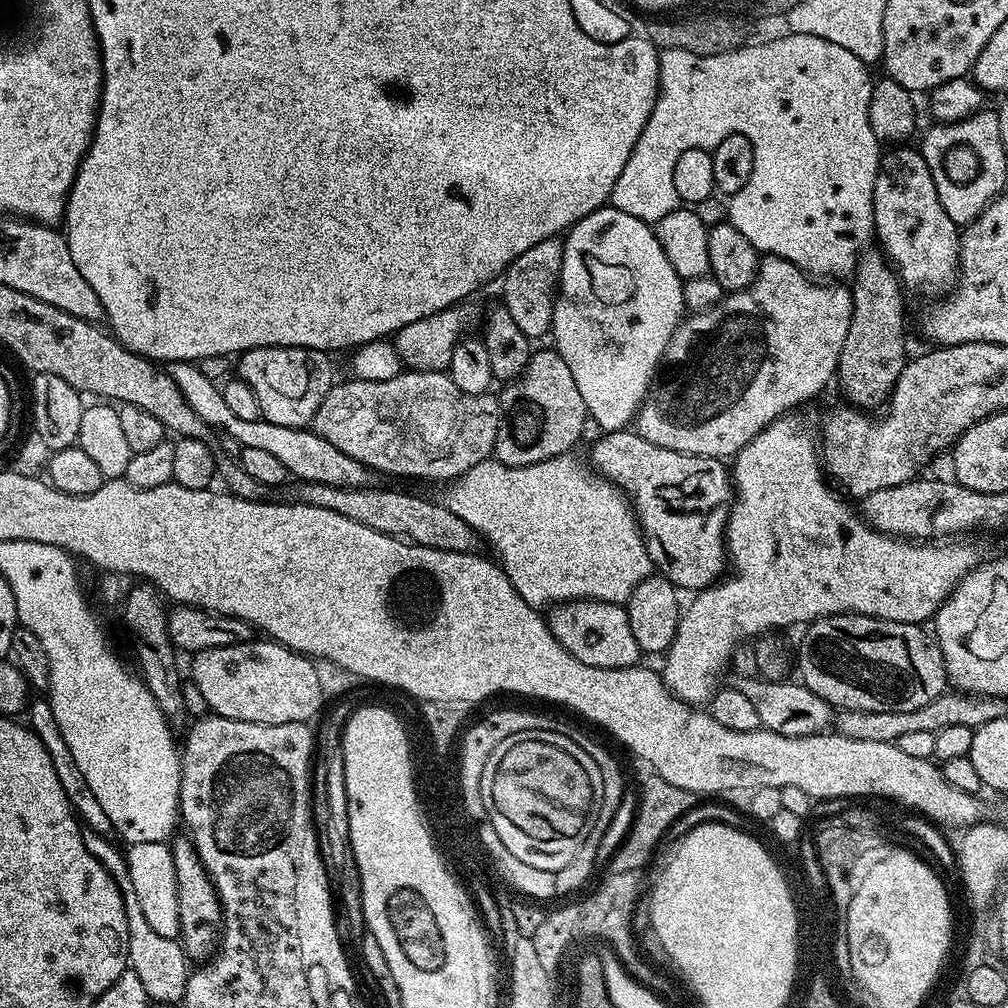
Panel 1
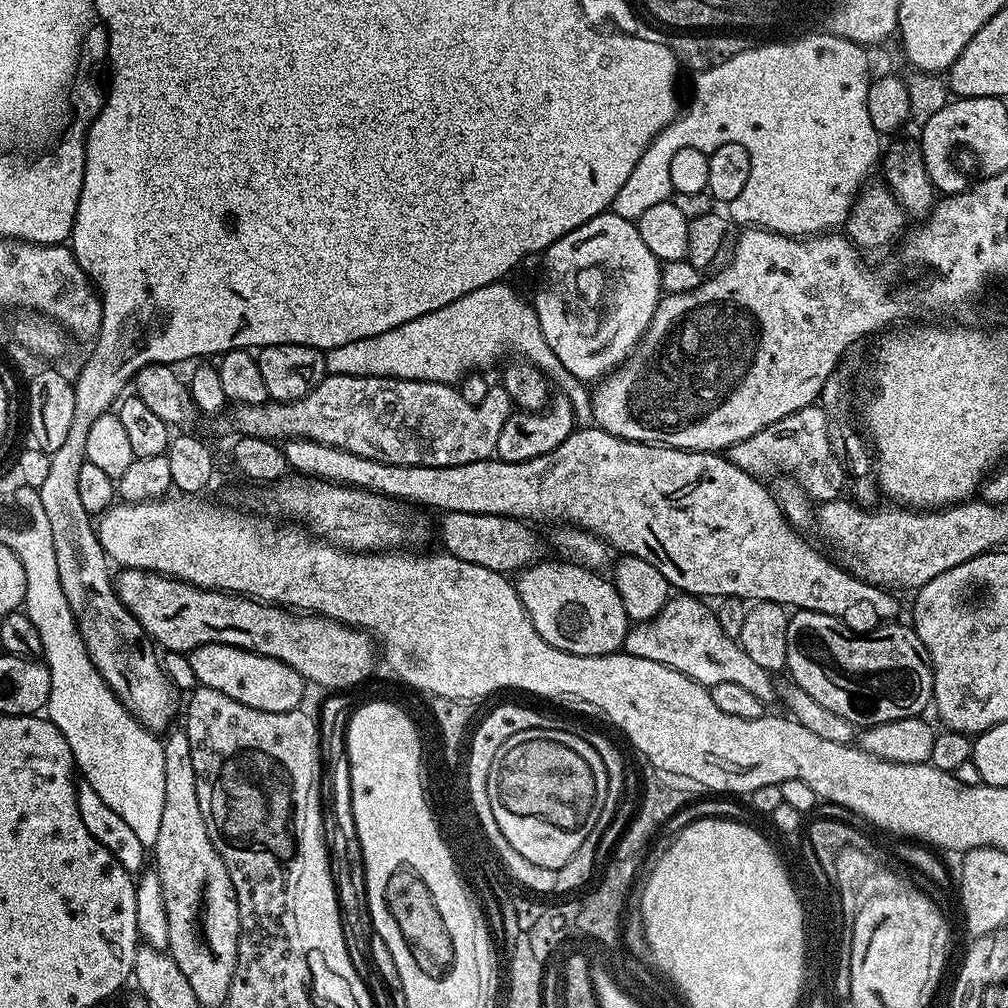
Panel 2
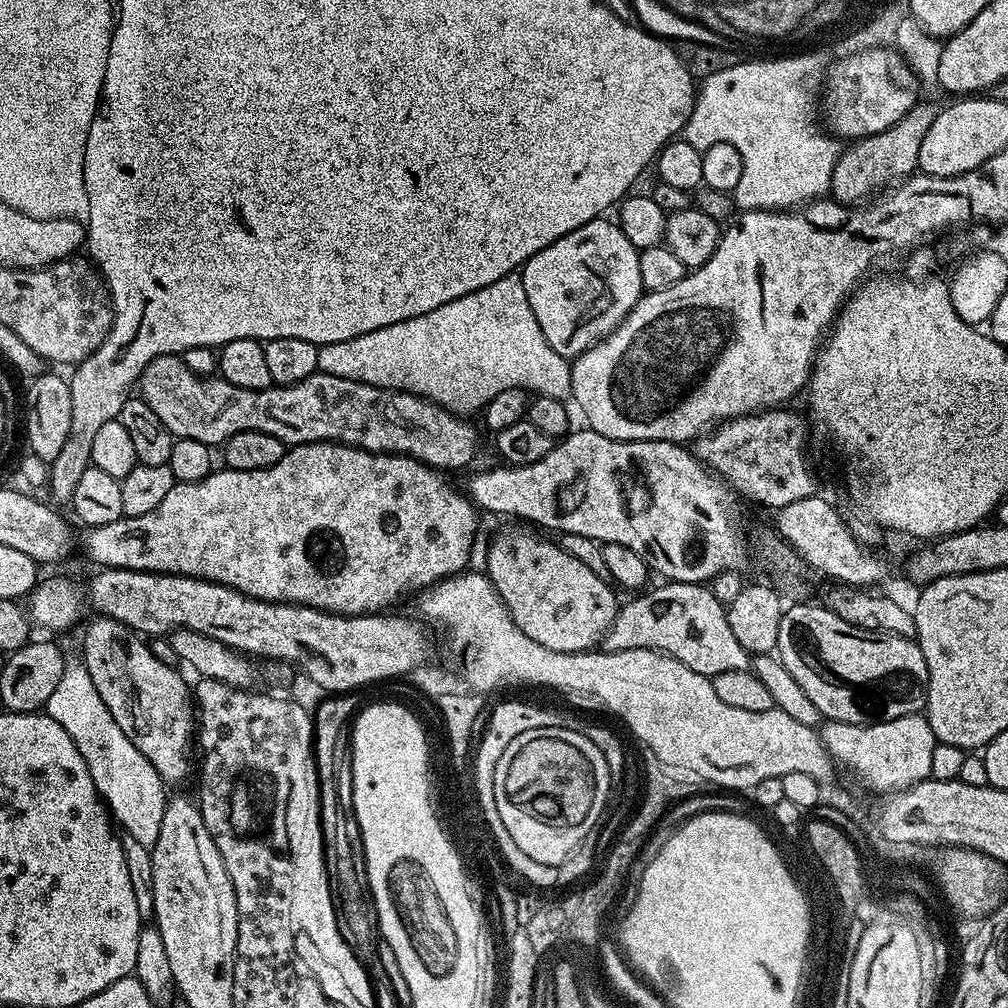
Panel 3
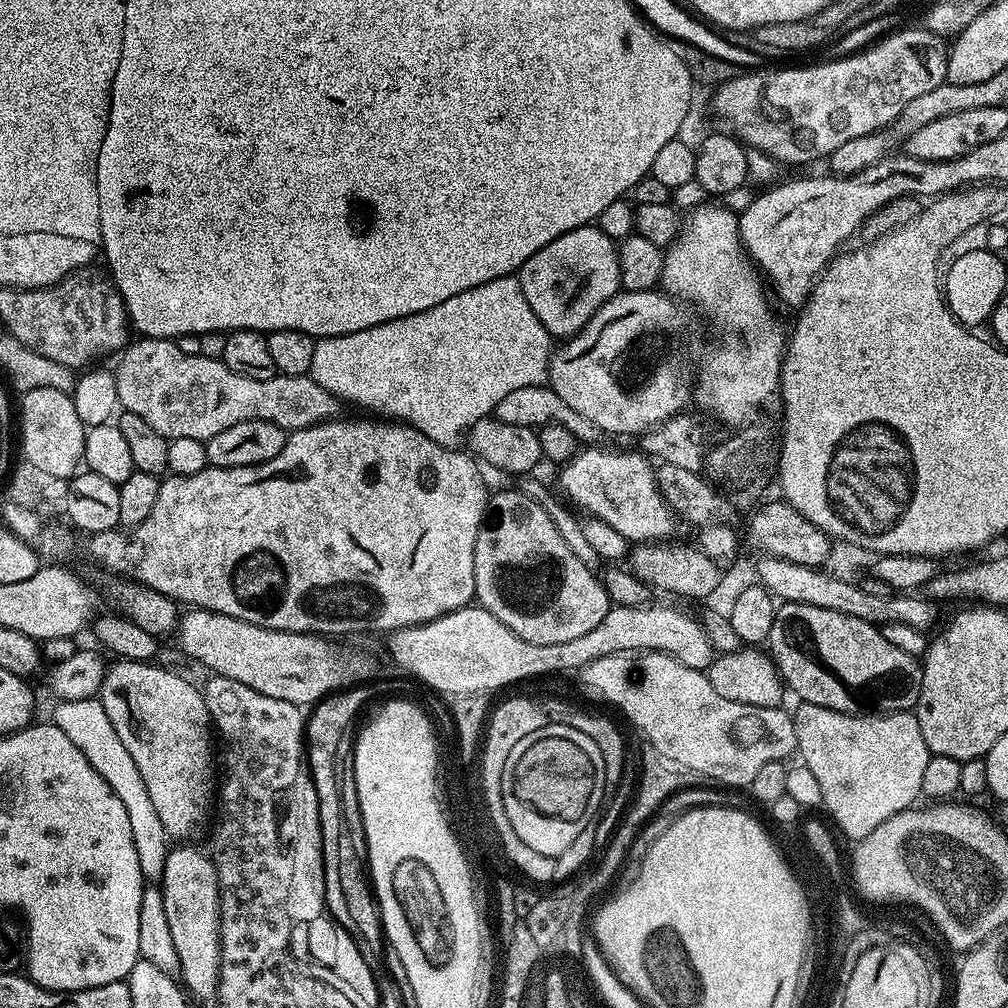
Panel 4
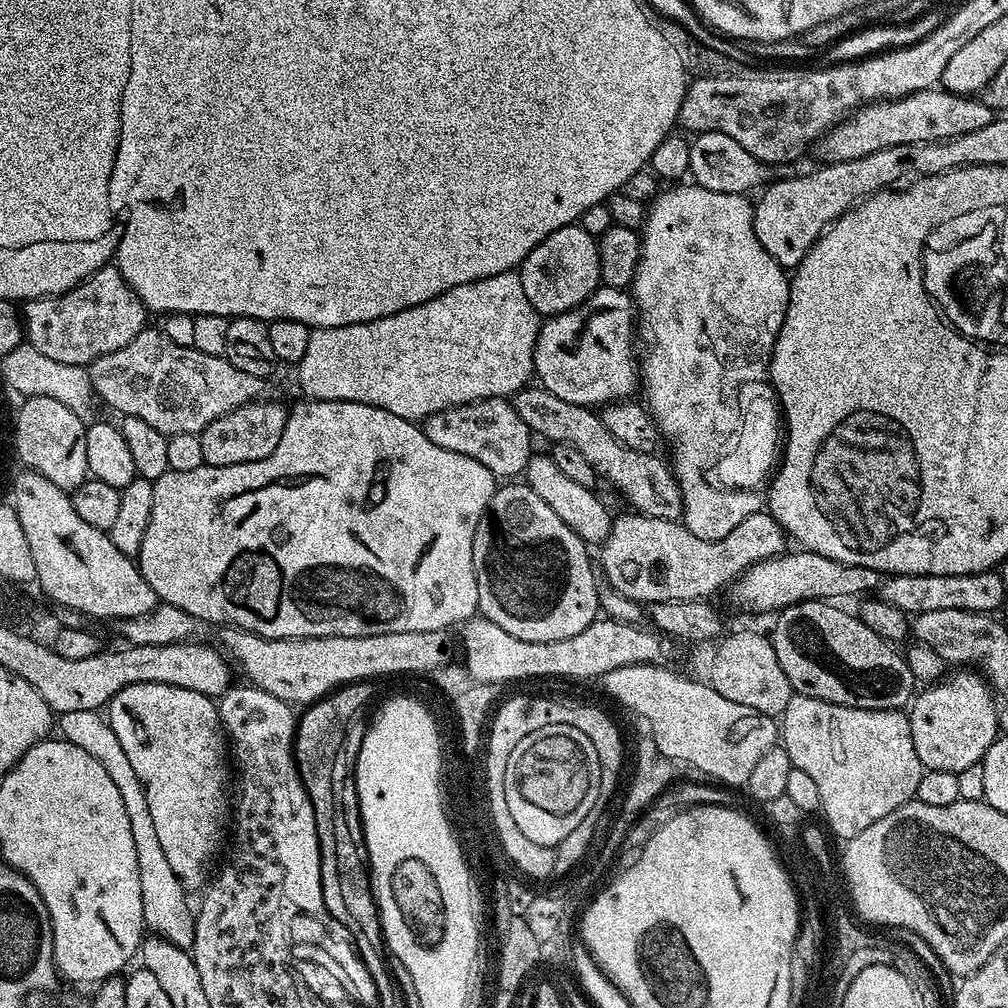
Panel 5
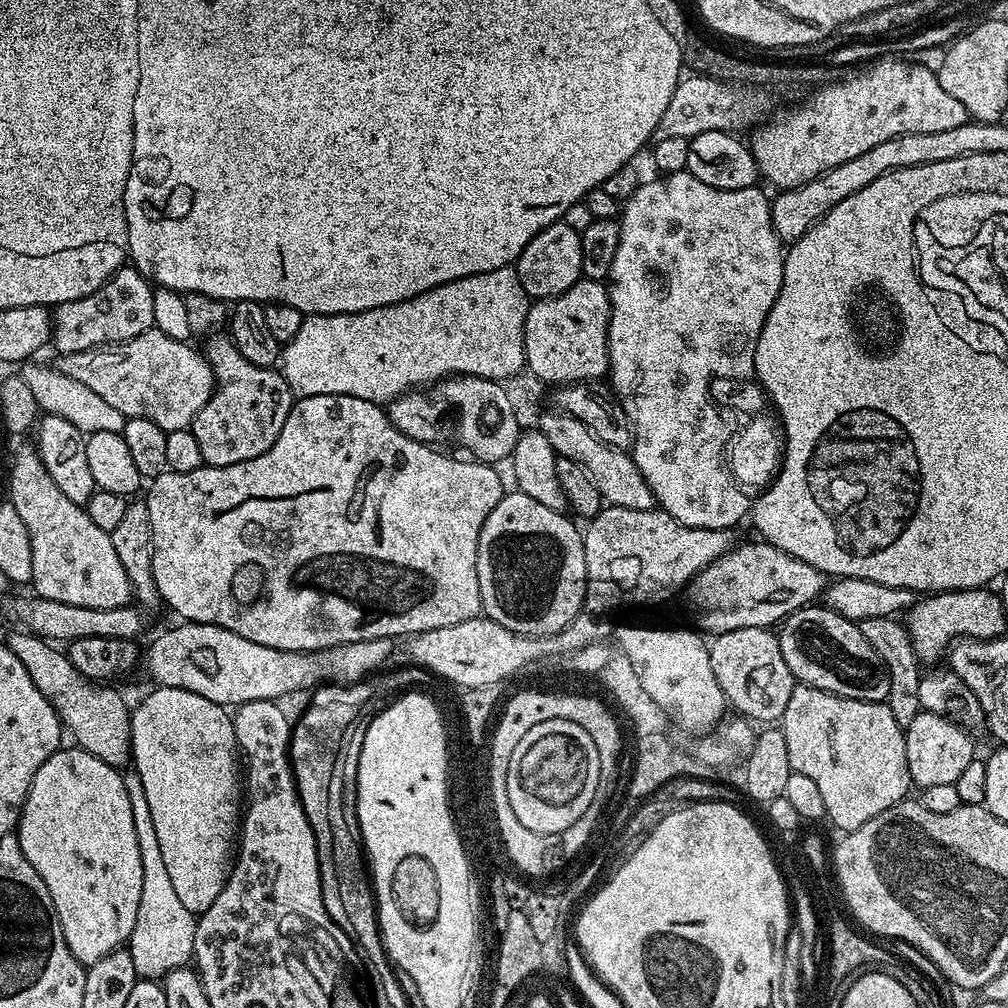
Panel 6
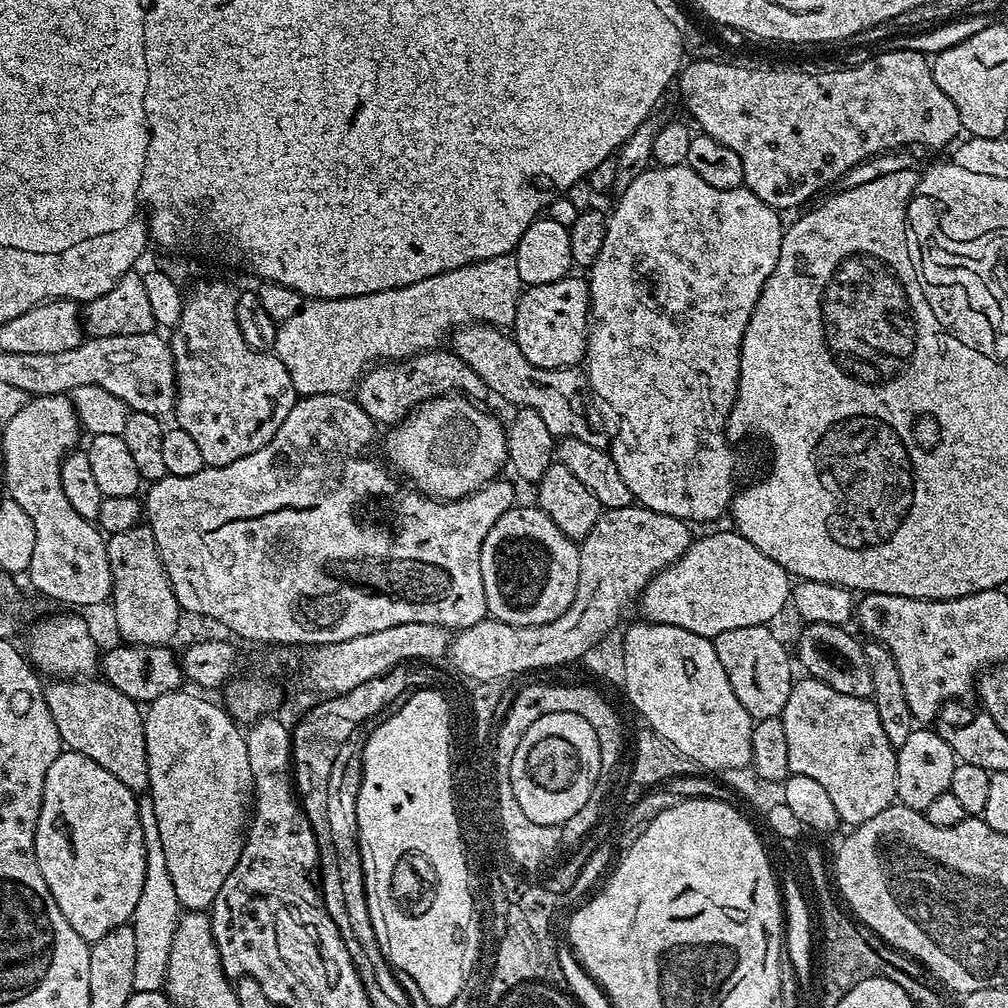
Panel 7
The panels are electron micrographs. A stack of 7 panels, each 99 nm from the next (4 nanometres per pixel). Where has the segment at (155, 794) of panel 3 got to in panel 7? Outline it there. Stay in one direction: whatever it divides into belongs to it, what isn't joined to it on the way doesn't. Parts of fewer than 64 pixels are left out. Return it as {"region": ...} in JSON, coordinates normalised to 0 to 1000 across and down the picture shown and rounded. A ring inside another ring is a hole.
{"region":[[[143,788],[137,794],[137,812],[141,815],[141,827],[145,839],[145,875],[141,875],[141,887],[137,899],[133,899],[130,919],[135,933],[132,984],[158,984],[163,980],[165,958],[169,954],[169,935],[173,935],[173,923],[177,919],[181,902],[169,863],[165,863],[165,846],[161,843],[161,830],[157,828],[157,812],[153,809],[153,796]]]}

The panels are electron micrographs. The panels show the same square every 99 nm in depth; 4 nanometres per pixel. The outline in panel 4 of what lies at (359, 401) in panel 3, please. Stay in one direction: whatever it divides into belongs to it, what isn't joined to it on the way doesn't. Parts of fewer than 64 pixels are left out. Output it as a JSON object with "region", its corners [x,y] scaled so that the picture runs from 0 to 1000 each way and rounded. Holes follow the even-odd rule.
{"region":[[[149,333],[136,338],[136,341],[128,340],[122,346],[118,354],[119,362],[113,365],[115,395],[120,406],[145,415],[145,419],[149,419],[149,423],[153,423],[153,427],[157,427],[157,431],[161,431],[167,438],[173,435],[196,435],[204,438],[212,431],[244,417],[267,417],[283,427],[293,427],[312,423],[320,417],[328,417],[338,412],[338,398],[319,383],[315,383],[315,379],[312,379],[307,372],[266,371],[270,373],[263,372],[259,375],[254,371],[236,369],[223,361],[221,356],[193,353],[192,350],[178,345],[175,342],[178,340],[171,335]]]}

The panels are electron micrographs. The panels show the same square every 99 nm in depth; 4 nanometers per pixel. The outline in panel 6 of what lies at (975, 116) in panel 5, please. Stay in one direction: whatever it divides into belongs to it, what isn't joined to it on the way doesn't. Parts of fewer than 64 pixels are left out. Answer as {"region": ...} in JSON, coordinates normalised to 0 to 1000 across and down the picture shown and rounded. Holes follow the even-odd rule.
{"region":[[[877,58],[842,79],[834,77],[814,83],[803,99],[796,100],[791,107],[780,108],[775,115],[767,114],[761,122],[751,126],[745,132],[744,146],[755,176],[759,180],[762,178],[770,188],[791,187],[819,173],[827,165],[835,165],[835,161],[843,161],[843,157],[851,157],[851,153],[859,153],[859,149],[871,145],[871,141],[879,141],[879,137],[895,133],[927,133],[931,129],[946,129],[946,125],[960,122],[962,116],[958,105],[935,89],[935,81],[931,81],[924,66],[900,63],[897,60],[900,59]]]}

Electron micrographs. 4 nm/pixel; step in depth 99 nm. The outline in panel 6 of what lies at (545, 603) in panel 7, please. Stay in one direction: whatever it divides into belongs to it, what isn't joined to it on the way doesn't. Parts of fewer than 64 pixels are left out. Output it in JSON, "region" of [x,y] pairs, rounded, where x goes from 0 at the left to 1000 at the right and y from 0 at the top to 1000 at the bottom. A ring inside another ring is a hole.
{"region":[[[501,487],[494,502],[486,506],[486,514],[482,514],[474,534],[472,564],[479,610],[516,631],[549,631],[569,617],[581,593],[583,566],[576,525],[571,525],[562,513],[560,508],[538,502],[516,487]]]}

